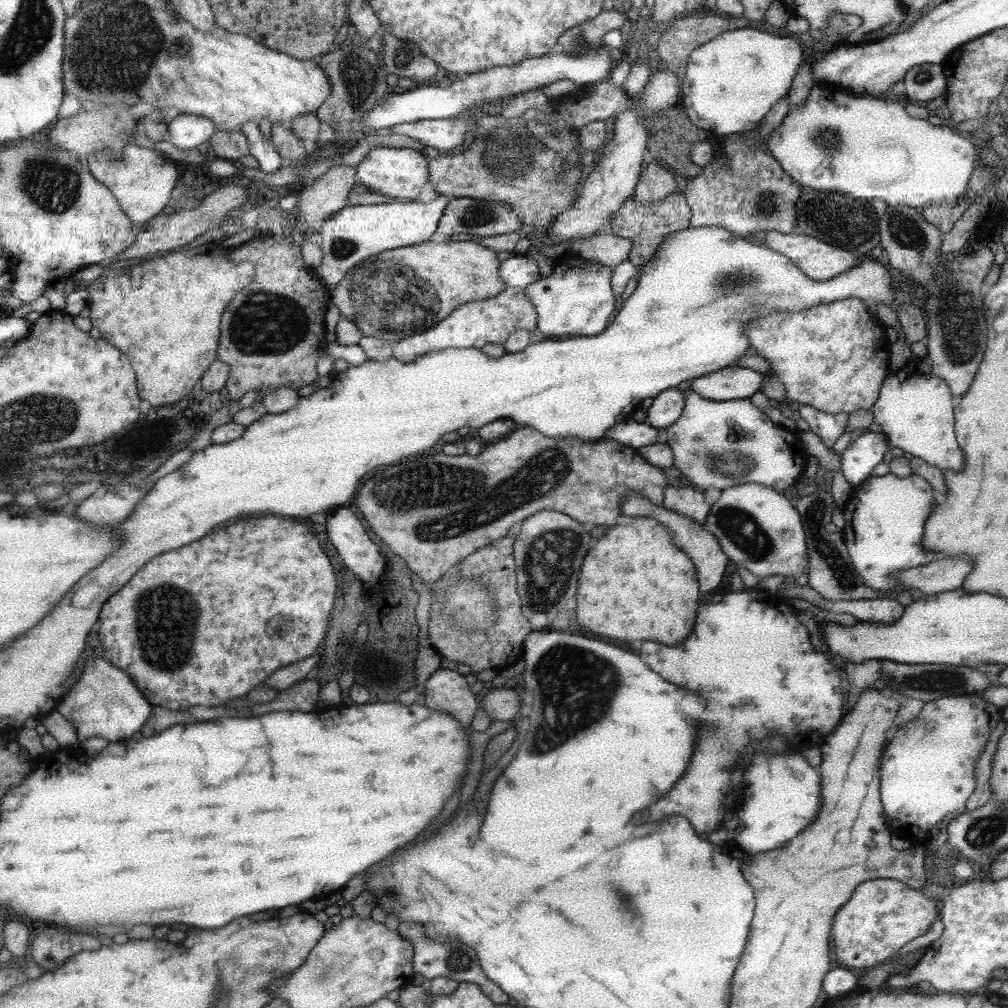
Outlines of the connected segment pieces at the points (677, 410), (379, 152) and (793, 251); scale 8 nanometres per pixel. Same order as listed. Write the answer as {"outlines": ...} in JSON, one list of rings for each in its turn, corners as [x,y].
{"outlines":[[[[677,388],[662,391],[646,411],[649,425],[656,429],[673,425],[682,416],[684,406],[683,392]]],[[[375,147],[368,150],[355,168],[360,184],[368,188],[369,192],[376,192],[379,196],[399,200],[402,203],[415,200],[423,184],[429,181],[429,167],[425,153],[411,148]]],[[[766,231],[763,244],[784,254],[807,278],[825,281],[855,267],[852,252],[828,245],[816,238],[779,231]]]]}

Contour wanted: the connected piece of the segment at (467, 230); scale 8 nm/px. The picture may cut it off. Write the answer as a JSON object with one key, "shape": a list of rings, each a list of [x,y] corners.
{"shape":[[[452,197],[443,209],[439,217],[435,234],[458,237],[462,235],[479,235],[482,237],[513,233],[520,228],[521,222],[515,216],[513,210],[508,209],[504,202],[484,201],[483,199],[471,199],[465,197]]]}

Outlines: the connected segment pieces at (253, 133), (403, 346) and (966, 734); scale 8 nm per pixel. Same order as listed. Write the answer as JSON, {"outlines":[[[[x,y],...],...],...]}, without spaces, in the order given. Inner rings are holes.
{"outlines":[[[[245,121],[241,126],[241,133],[246,138],[248,154],[253,156],[259,163],[258,168],[263,172],[273,172],[285,162],[271,144],[270,139],[266,139],[259,130],[258,122]]],[[[512,253],[510,258],[502,261],[498,274],[506,284],[502,293],[483,301],[466,302],[455,310],[455,314],[449,314],[451,318],[445,317],[445,320],[431,329],[391,344],[392,357],[405,363],[427,352],[446,348],[479,350],[485,344],[503,344],[507,336],[516,331],[527,331],[532,336],[531,342],[534,342],[537,330],[536,310],[531,306],[526,290],[540,277],[536,262],[525,254]]],[[[955,695],[938,698],[932,701],[923,702],[921,710],[912,720],[901,723],[894,729],[894,736],[886,742],[885,750],[882,752],[881,765],[881,796],[883,796],[882,808],[887,812],[887,824],[896,836],[903,839],[917,838],[912,844],[919,844],[923,838],[929,836],[929,830],[941,822],[945,816],[953,819],[965,811],[965,801],[973,788],[975,778],[973,767],[982,754],[983,747],[987,744],[993,728],[1001,717],[1001,707],[994,706],[976,696]],[[929,722],[935,722],[933,729],[927,730],[925,726]]]]}

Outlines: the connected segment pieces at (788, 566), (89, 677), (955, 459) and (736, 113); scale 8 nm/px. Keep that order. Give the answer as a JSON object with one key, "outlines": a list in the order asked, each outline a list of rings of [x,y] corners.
{"outlines":[[[[745,483],[723,489],[710,506],[702,525],[718,539],[722,550],[736,565],[744,566],[759,579],[780,574],[784,578],[792,577],[797,580],[803,568],[809,569],[809,559],[806,554],[805,528],[801,528],[802,520],[799,520],[795,509],[779,492],[760,484]]],[[[94,657],[87,659],[81,678],[71,686],[69,694],[65,694],[57,706],[57,710],[77,729],[79,743],[75,747],[82,751],[82,744],[95,737],[117,744],[131,740],[131,734],[140,732],[149,720],[152,709],[153,706],[126,671]]],[[[911,357],[903,368],[886,374],[878,399],[869,411],[890,446],[921,458],[941,472],[957,472],[963,468],[963,452],[957,448],[954,434],[955,405],[948,384],[929,372],[926,361]]],[[[743,27],[722,32],[690,52],[680,82],[682,98],[679,106],[697,128],[703,128],[707,132],[735,134],[755,129],[759,121],[770,112],[773,104],[789,92],[793,78],[805,59],[801,54],[799,45],[791,35],[777,38],[764,31],[759,32],[758,29]]]]}

